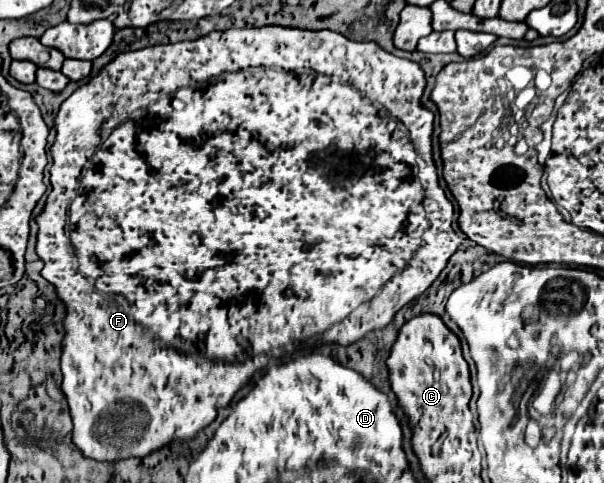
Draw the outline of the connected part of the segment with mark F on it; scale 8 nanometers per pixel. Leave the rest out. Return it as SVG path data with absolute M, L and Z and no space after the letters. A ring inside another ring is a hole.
M249 27L213 31L195 41L121 53L105 65L97 77L65 99L55 119L57 137L51 147L53 191L47 197L43 213L37 217L37 255L45 261L41 275L55 285L57 295L67 307L61 389L67 397L75 425L73 443L83 457L95 461L145 457L173 439L193 439L217 417L217 409L227 407L233 395L261 367L259 359L273 349L273 343L331 341L351 345L367 331L383 329L403 305L419 297L439 277L449 257L461 245L461 237L453 229L453 205L437 185L437 173L431 159L433 113L419 103L423 89L425 75L417 63L395 57L379 49L375 43L349 41L335 31ZM217 335L231 335L225 337L225 347L219 343Z

